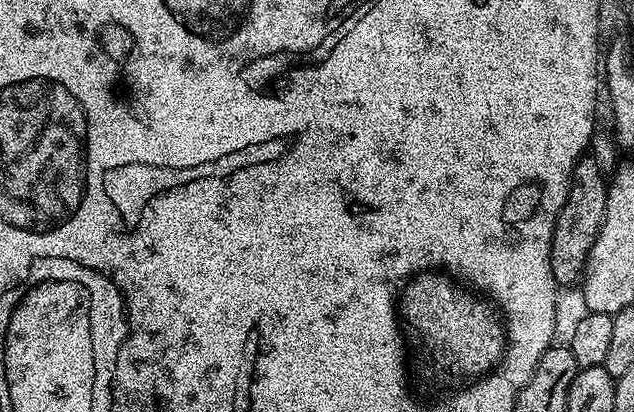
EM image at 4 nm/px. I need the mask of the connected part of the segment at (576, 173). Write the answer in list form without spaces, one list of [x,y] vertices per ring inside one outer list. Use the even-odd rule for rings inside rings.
[[[592,157],[581,158],[573,171],[567,201],[555,221],[551,237],[551,271],[558,286],[572,286],[582,278],[591,245],[595,245],[595,237],[603,225],[608,192],[607,176],[601,172],[596,161]]]

